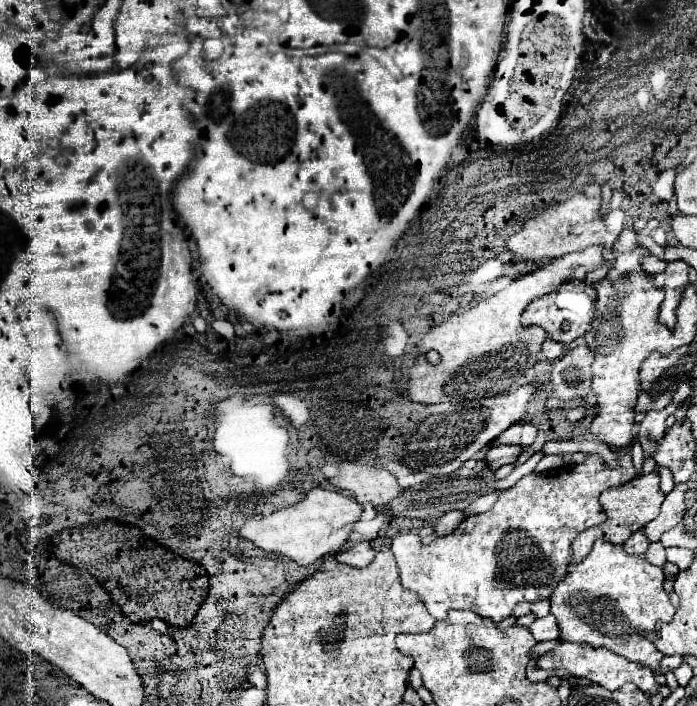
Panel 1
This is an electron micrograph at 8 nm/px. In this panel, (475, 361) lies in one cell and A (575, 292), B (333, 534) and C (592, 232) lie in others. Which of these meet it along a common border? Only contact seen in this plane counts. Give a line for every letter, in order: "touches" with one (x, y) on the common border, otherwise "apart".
A: touches (532, 301)
B: apart
C: touches (576, 251)

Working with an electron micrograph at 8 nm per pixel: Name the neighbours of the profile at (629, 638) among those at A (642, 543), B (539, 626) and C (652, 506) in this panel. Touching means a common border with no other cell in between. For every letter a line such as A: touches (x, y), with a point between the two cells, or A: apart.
A: touches (630, 553)
B: touches (557, 623)
C: touches (592, 547)

